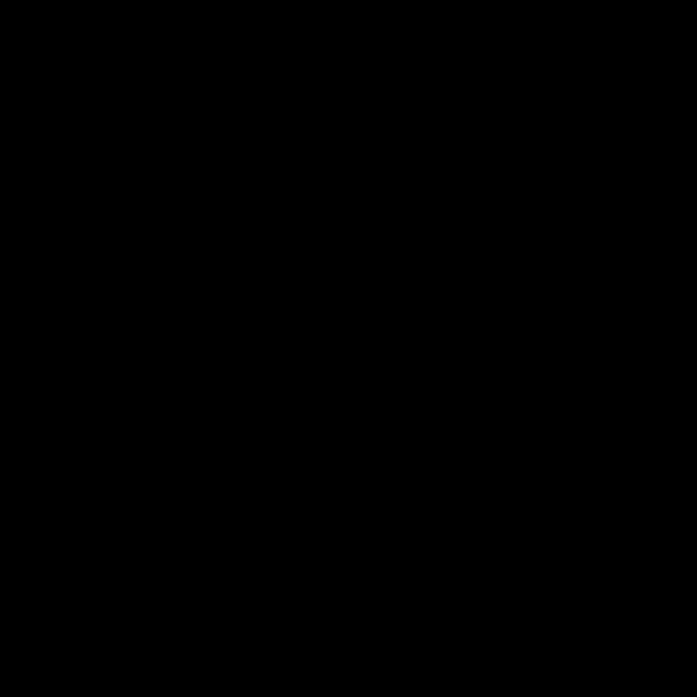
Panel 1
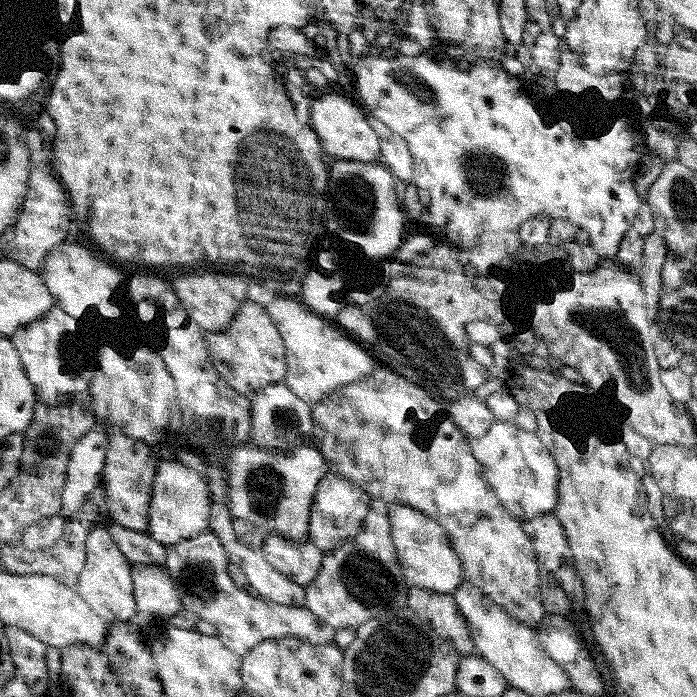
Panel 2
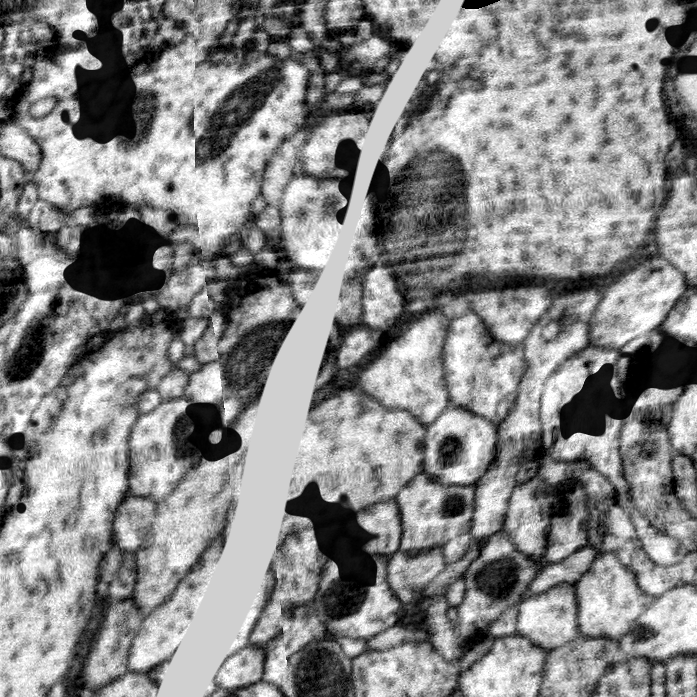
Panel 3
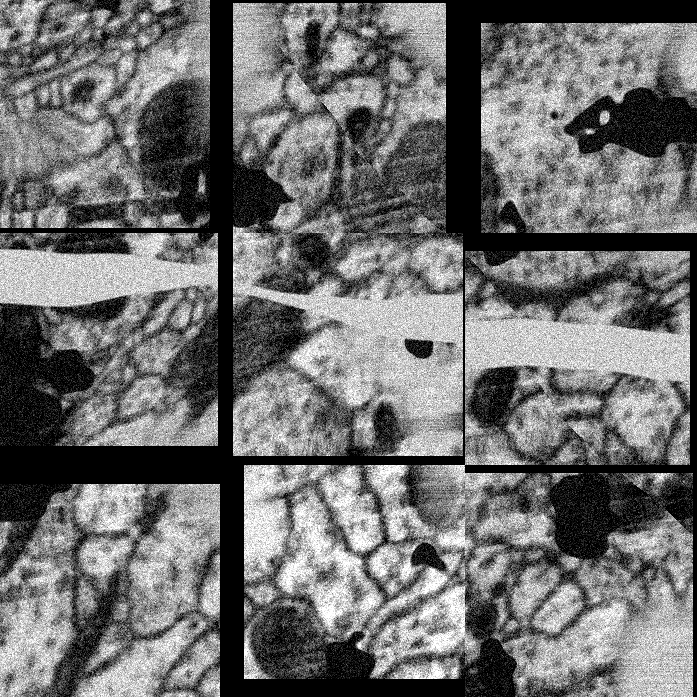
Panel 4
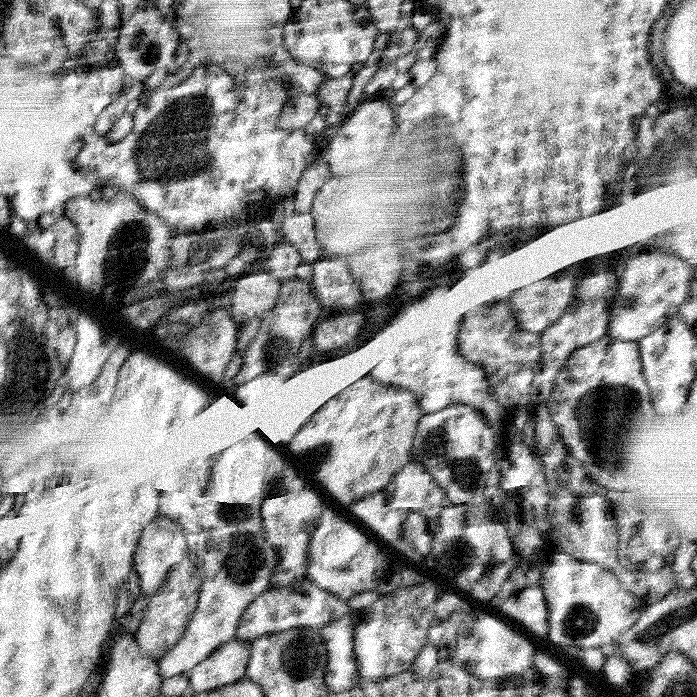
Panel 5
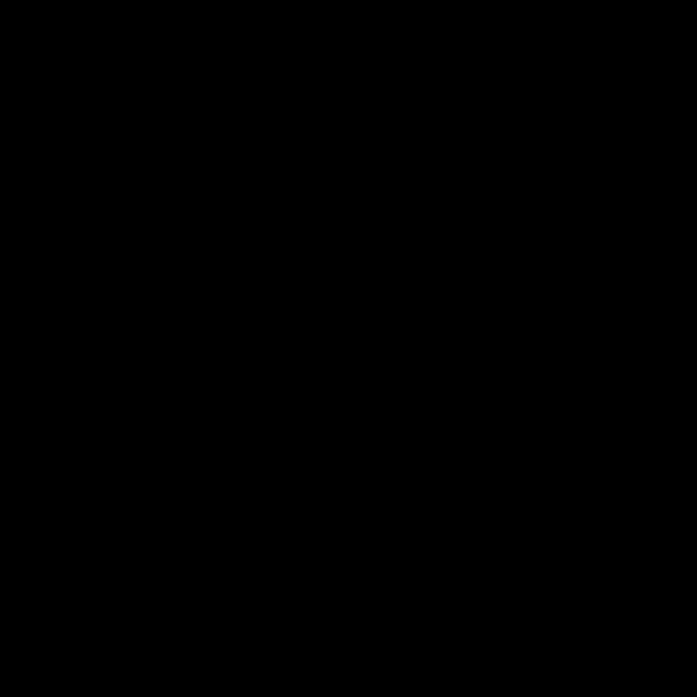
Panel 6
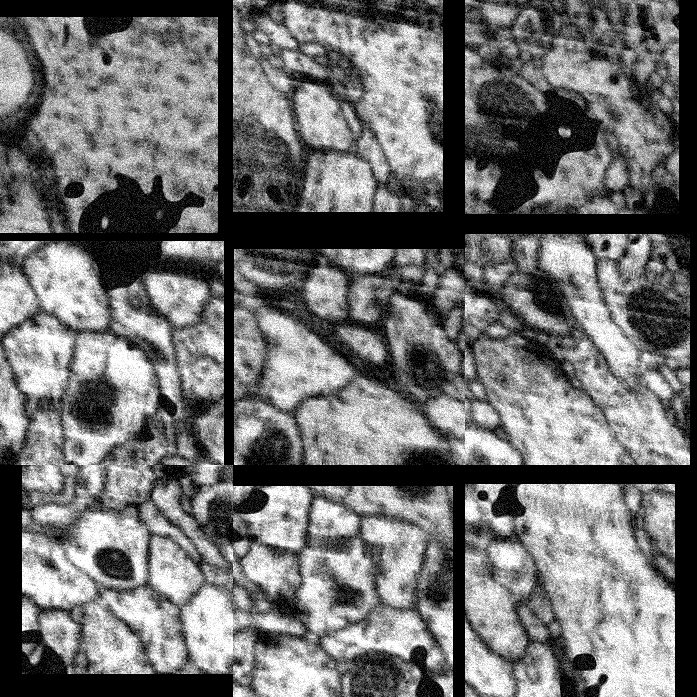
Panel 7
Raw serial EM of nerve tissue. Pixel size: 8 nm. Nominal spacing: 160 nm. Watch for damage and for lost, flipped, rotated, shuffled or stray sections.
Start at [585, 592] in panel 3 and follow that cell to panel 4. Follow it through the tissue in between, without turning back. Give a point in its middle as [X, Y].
[565, 603]

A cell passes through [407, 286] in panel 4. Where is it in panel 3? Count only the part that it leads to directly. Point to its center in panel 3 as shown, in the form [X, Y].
[480, 375]

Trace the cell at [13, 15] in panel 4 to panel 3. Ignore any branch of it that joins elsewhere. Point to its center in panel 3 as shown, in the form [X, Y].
[73, 8]

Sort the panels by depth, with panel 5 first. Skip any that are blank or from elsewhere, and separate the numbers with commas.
5, 7, 3, 2, 4

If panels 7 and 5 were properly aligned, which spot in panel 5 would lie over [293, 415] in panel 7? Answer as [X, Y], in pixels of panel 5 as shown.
[417, 413]

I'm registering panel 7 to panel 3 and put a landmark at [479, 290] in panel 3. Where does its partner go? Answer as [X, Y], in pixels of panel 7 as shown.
[216, 281]

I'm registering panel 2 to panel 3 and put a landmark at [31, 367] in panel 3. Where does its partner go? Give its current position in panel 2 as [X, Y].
[634, 394]

